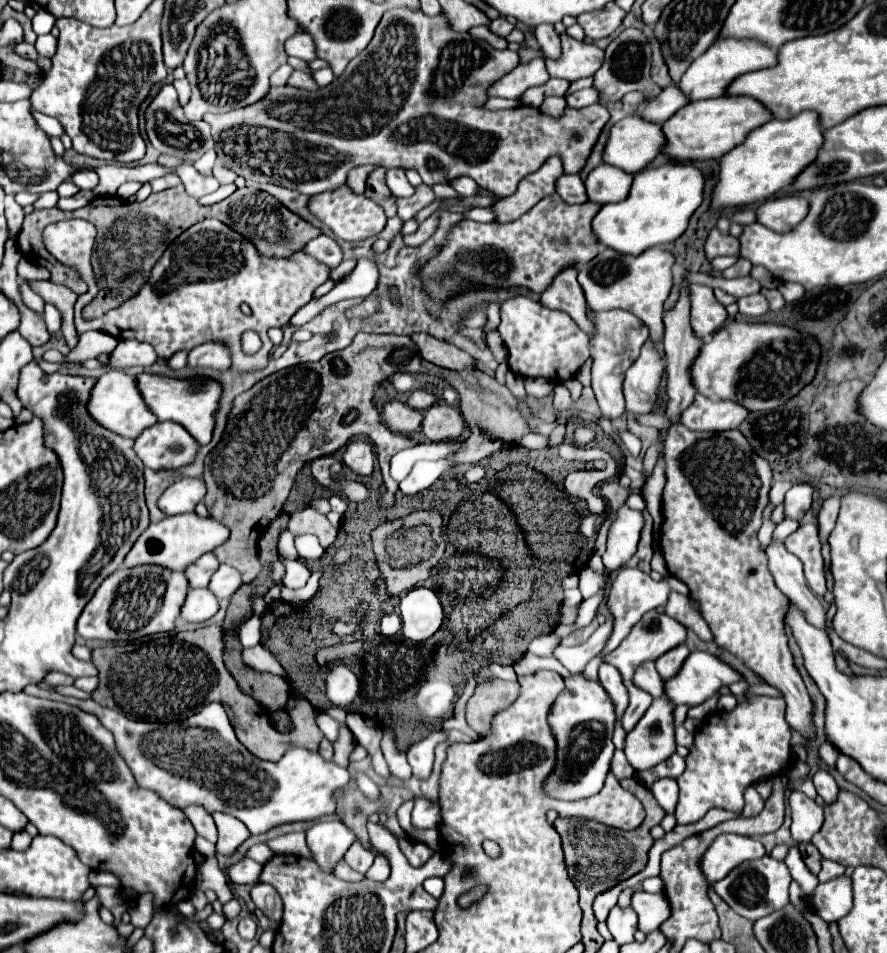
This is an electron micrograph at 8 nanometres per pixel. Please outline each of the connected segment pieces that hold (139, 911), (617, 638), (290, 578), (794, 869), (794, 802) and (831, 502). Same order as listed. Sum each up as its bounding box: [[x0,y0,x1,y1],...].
[[128,893,153,928],[603,566,687,654],[285,560,309,590],[785,848,819,896],[789,790,823,842],[819,494,841,540]]

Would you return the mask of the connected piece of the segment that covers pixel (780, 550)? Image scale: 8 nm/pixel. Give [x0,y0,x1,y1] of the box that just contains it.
[765,540,825,630]

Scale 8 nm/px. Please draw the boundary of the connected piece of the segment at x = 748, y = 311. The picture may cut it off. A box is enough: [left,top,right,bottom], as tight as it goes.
[737,294,769,318]

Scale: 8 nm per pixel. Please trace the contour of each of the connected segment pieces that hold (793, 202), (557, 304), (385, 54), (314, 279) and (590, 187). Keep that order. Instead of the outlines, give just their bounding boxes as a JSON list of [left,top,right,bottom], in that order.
[[757,194,809,232],[541,266,593,334],[203,6,609,196],[75,218,329,372],[585,164,633,204]]

